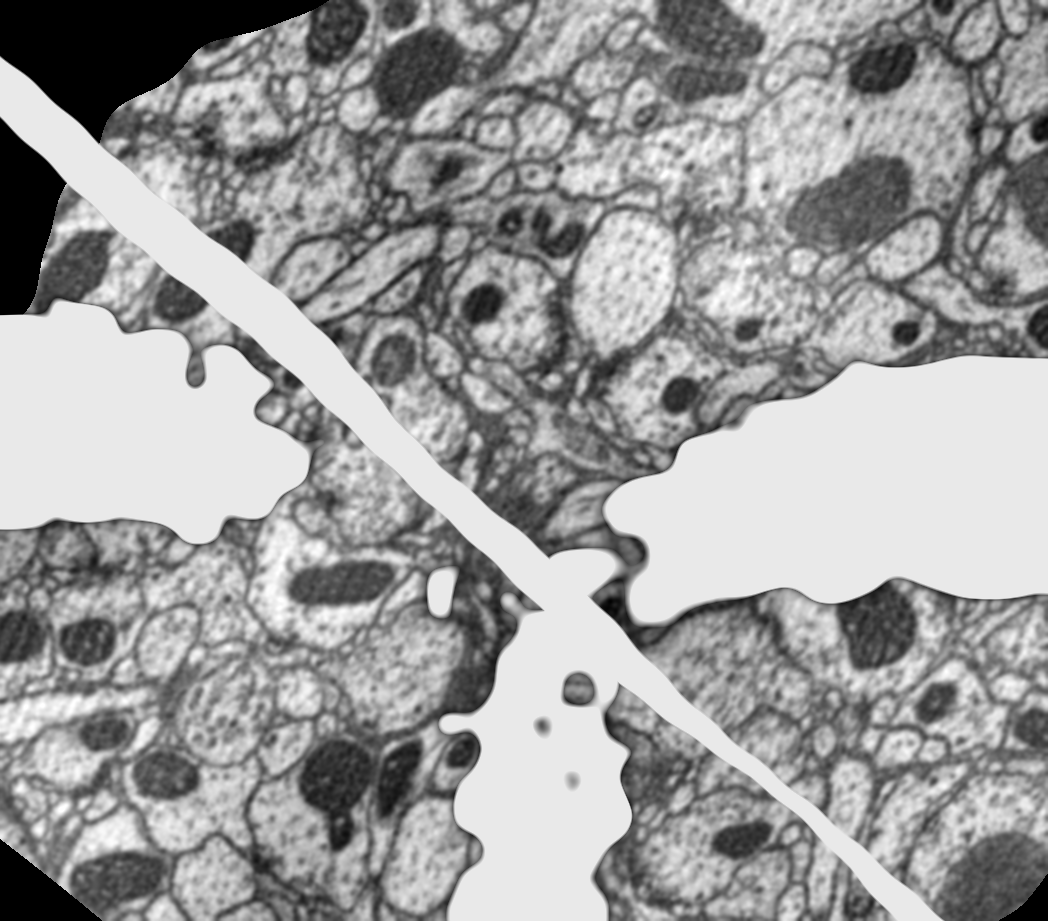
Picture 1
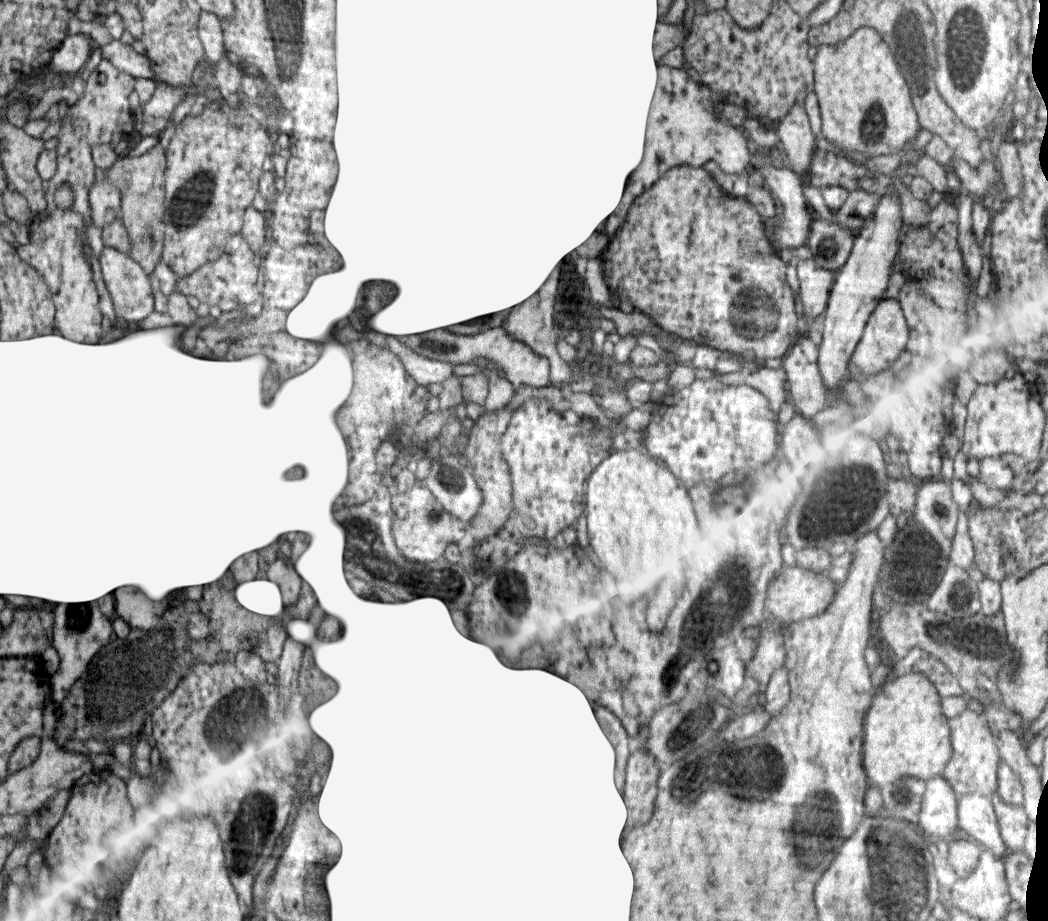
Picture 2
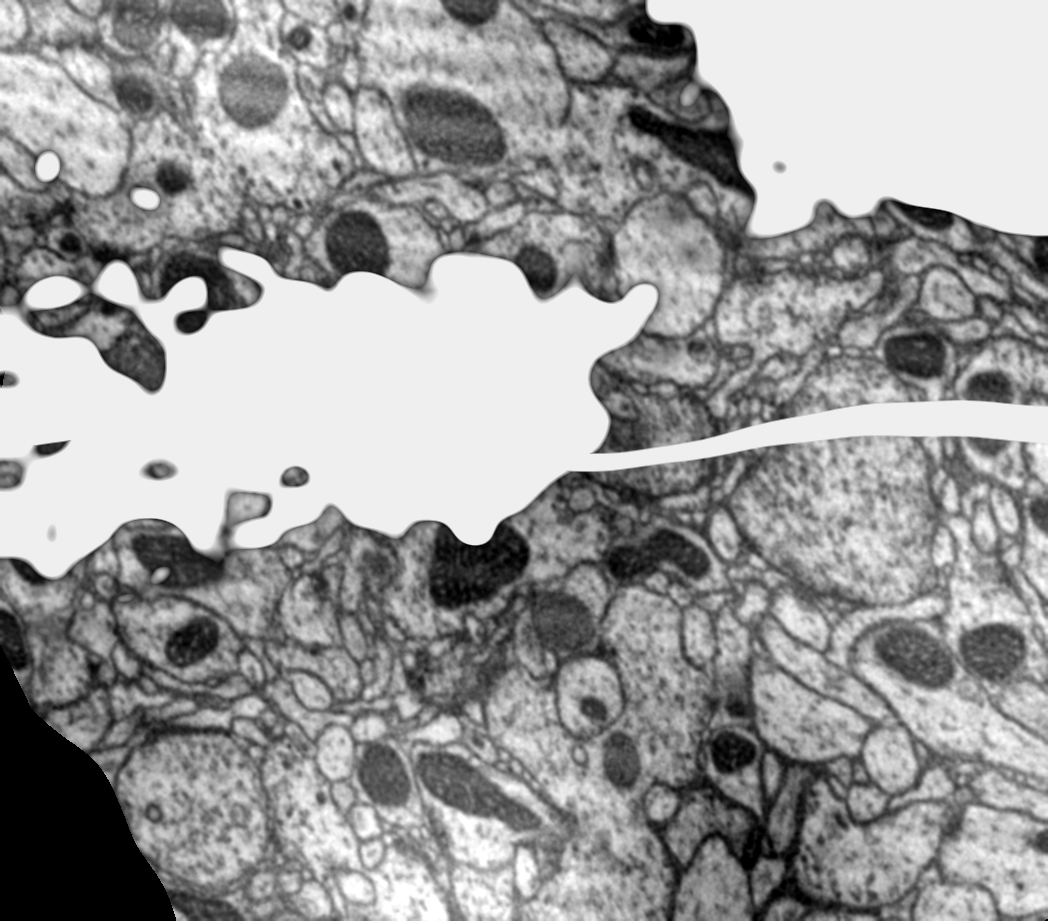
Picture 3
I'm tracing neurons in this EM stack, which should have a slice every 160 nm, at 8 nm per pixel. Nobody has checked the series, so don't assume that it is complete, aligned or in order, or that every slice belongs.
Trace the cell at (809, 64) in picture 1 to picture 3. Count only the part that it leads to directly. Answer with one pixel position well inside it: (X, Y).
(583, 60)

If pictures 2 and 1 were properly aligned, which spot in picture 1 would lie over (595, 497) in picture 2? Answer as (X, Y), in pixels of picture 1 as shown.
(634, 334)

